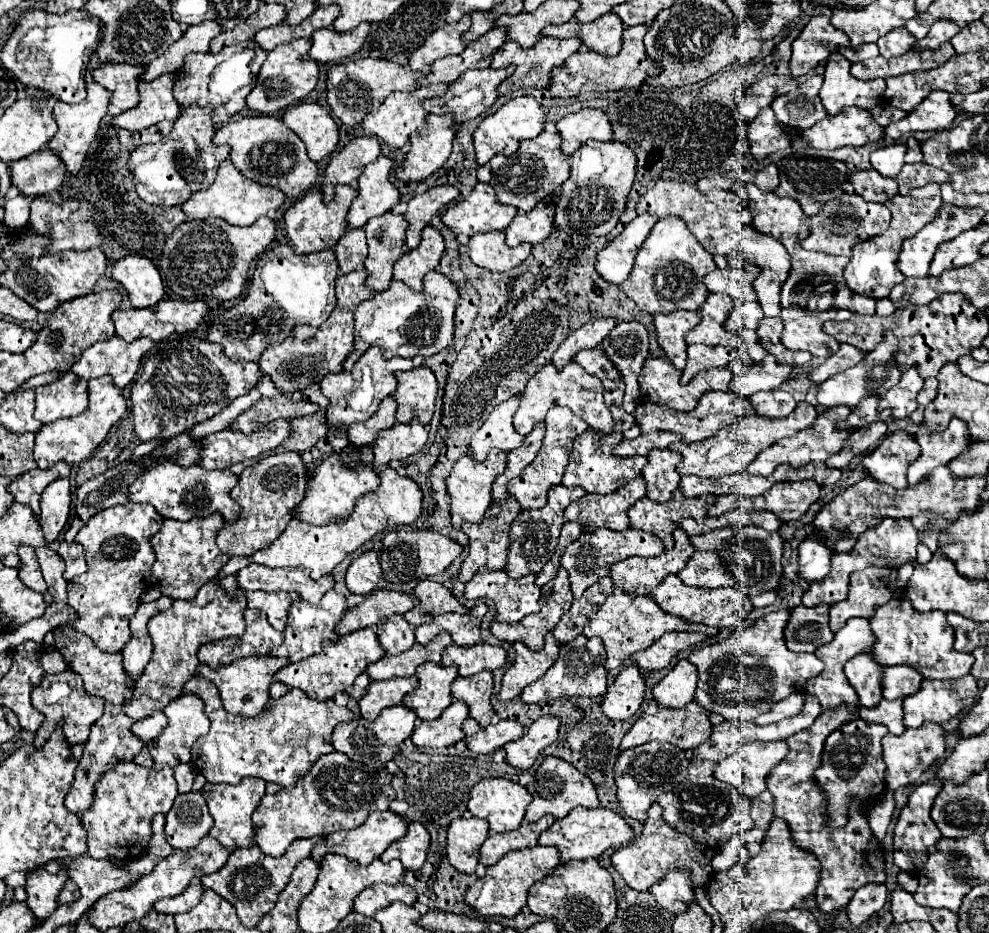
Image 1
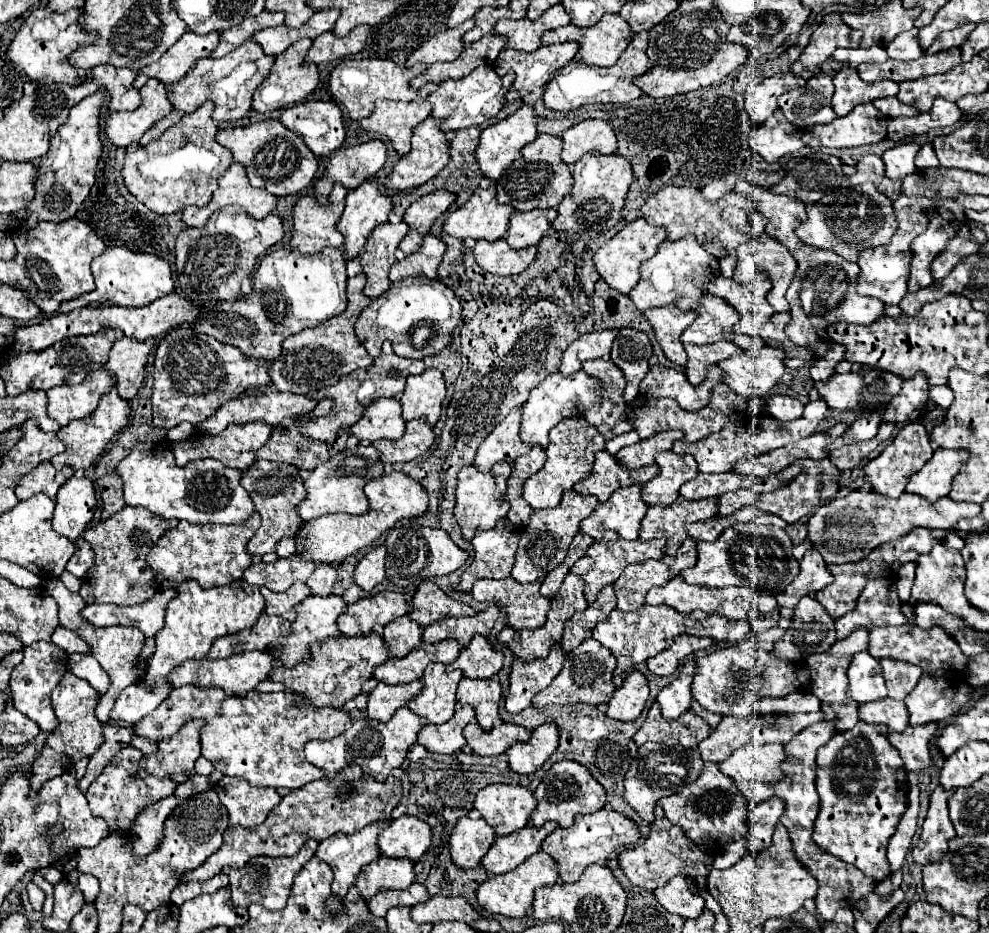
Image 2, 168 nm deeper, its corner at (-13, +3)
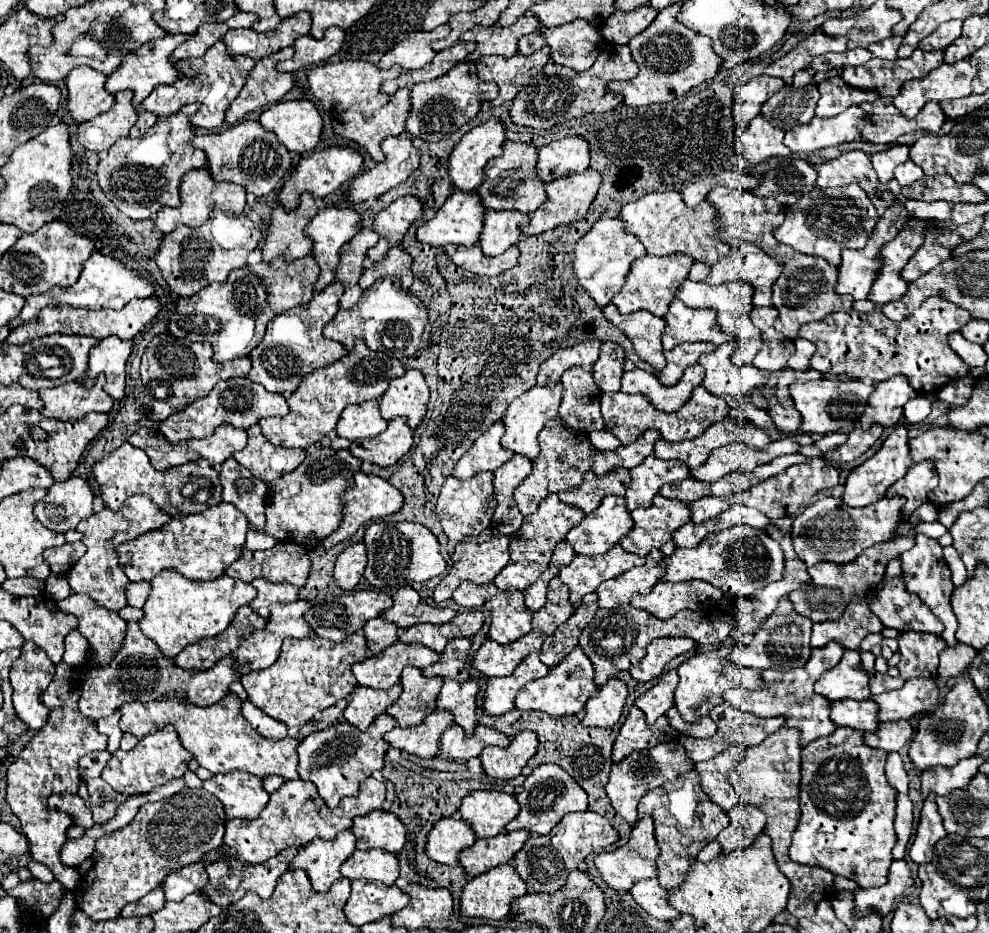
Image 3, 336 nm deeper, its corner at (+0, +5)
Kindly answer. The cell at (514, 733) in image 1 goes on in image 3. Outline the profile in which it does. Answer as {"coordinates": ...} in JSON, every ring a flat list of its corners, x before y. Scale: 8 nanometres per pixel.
{"coordinates":[[453,724,441,736,441,752,447,752,449,758,459,760,459,762,467,762,469,758,479,756,485,746,507,748,509,744,511,740,505,734,489,726,477,726,475,734,467,736,461,726]]}

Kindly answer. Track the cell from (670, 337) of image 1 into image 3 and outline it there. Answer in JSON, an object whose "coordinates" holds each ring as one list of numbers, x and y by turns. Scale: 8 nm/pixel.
{"coordinates":[[609,304,603,310,605,310,605,316,633,340,633,346,637,348,637,354,641,356,641,360,649,362,657,370,665,368,663,346,661,346,665,318,659,318,647,310,623,316,615,304]]}

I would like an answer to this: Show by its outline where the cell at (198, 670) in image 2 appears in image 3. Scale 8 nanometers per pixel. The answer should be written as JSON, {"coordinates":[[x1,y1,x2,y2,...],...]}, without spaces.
{"coordinates":[[137,622,127,624,127,636,123,642,123,648,117,652,113,662,109,666,97,668,91,660,87,660,81,666,83,672,87,672,87,680,83,684,83,694,79,698,79,712,87,718,99,720,103,716,109,716,113,710,121,708,125,702,151,702,157,698,169,698,169,696,187,696,189,702,197,706,211,706,219,700,223,700,229,694,229,686,241,678,237,672,237,662,229,654,221,658,213,668,209,670,187,670,175,664,173,658,159,656,157,644,143,636]]}

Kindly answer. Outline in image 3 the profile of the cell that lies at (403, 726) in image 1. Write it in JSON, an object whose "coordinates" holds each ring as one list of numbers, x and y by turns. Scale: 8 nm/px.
{"coordinates":[[387,712,379,714,371,726,361,732,357,726,351,726,349,722,337,722,333,726,327,726,325,730,309,734,297,748,299,752,299,776,303,780,311,780,317,786,317,792,325,800,329,808,335,808,341,798,357,796,359,786,365,778,373,774,373,770,381,770,385,762,385,754,389,748,389,742,385,742,383,734,393,730,397,722]]}

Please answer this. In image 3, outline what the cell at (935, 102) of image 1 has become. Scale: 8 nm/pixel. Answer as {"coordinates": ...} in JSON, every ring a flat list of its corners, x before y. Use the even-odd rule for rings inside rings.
{"coordinates":[[927,102,923,106,923,110,919,112,919,116,915,118,917,128,925,130,925,132,937,132,941,128,941,124,945,122,945,112,941,110,941,106,937,102],[925,118,925,122,923,122]]}

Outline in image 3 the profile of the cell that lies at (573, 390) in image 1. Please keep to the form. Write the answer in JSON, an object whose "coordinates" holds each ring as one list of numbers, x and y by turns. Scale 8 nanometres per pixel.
{"coordinates":[[549,382,545,386,533,386,531,390,521,394,519,398,515,398,515,402,507,408,507,412,503,416,505,434,501,438,501,446,509,448,509,450,513,450,517,454,525,454,527,458,533,460,539,454,537,434,545,426,547,420,557,418,559,402,561,402,561,382]]}

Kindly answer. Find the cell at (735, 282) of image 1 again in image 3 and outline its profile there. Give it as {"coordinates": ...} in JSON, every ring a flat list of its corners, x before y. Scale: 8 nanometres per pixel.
{"coordinates":[[685,280,681,290,677,292,677,298,681,298,681,302,685,302,691,308,713,308,713,310,717,310,717,322,719,322,721,330,725,330,727,334,733,334,739,342,731,360,737,366,753,362,763,340,761,340,761,332,753,326,753,322,749,318,749,314,753,310,753,302,751,302,753,300,753,286,749,286,749,282,729,282,729,284,721,284,721,286,711,286,707,282]]}

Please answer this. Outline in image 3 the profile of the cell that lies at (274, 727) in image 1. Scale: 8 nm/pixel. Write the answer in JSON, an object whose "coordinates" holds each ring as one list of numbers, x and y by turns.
{"coordinates":[[227,694,225,700,205,708,191,702,171,698,171,700,153,700,153,702,129,702,121,706,119,726,123,732,131,732,137,738,161,730,165,724,173,724,183,746,193,754,193,758,213,774,225,774,233,770,245,770,257,778,281,776,285,780,297,780,297,746,301,736,287,736,281,740,269,740,261,736,241,714,243,700,237,694]]}

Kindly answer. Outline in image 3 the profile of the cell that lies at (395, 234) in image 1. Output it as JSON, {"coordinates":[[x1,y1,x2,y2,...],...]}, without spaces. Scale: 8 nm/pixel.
{"coordinates":[[363,228,341,248,341,264,335,270,335,278,345,286,345,292,341,296,341,308,355,306,361,300,363,288,359,286,359,278,363,274,363,262,367,258,367,250,373,248,379,238,381,236,371,228]]}

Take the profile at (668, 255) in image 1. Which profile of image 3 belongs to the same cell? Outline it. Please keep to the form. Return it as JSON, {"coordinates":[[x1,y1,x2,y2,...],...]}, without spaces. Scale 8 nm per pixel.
{"coordinates":[[681,252,671,254,671,256,649,256,649,254,645,254,643,258,637,258,631,266,631,272,629,272,625,286,621,288,617,298,613,298,615,306,619,308,621,314,631,314,637,310,649,310,655,316,665,316,669,312,671,300,675,298,681,284,687,280,693,264,695,264,695,260,687,254,681,254]]}

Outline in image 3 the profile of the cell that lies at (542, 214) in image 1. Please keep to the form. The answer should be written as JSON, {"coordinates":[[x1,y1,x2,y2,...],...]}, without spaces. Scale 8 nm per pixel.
{"coordinates":[[519,210,511,212,485,212,485,226,479,238,479,246,487,256,499,256,509,246,515,246,521,236,521,226,529,224,529,214]]}

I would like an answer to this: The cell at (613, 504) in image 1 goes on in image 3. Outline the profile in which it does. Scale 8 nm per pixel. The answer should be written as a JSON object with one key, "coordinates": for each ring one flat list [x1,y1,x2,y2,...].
{"coordinates":[[605,496,597,510,585,514,577,528,569,530,567,542,577,554,597,556,613,548,633,528,633,520,625,508,623,496]]}

